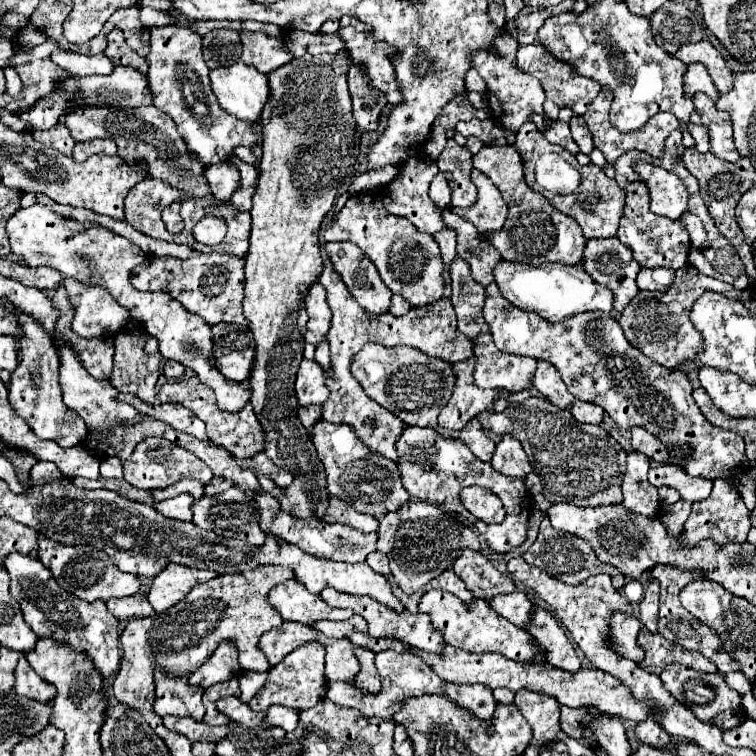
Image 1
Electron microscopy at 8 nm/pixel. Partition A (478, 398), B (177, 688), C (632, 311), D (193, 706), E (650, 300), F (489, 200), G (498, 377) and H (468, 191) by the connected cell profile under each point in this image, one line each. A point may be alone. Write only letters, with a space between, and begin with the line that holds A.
A
B D
C E
F
G
H

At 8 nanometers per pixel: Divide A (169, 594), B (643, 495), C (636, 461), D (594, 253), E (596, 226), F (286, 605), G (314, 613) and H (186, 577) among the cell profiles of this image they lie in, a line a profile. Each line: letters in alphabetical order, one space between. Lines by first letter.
A H
B C
D
E
F G

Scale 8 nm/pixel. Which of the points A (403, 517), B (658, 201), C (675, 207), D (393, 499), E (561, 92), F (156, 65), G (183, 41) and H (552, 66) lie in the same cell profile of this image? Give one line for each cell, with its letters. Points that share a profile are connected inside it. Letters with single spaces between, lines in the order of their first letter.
A
B C
D
E H
F G

